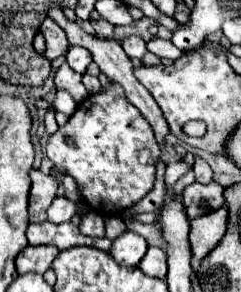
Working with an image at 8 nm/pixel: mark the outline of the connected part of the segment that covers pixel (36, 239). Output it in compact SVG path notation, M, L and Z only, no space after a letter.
M49 221L33 223L27 229L27 239L29 239L29 245L55 245L59 251L79 247L79 245L95 247L101 251L111 249L111 241L107 237L101 237L101 239L85 237L77 231L73 223L61 223L61 225L53 225Z

